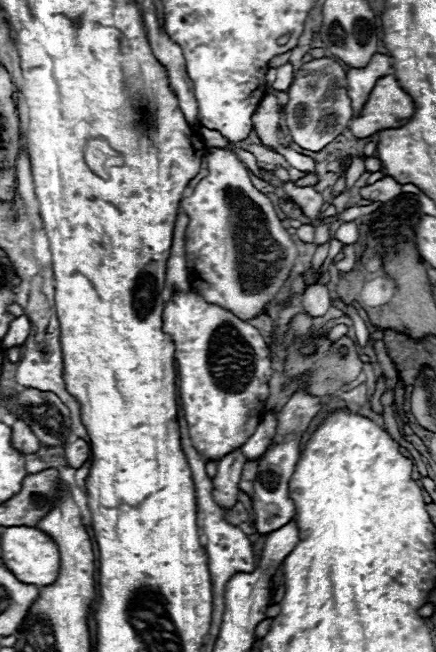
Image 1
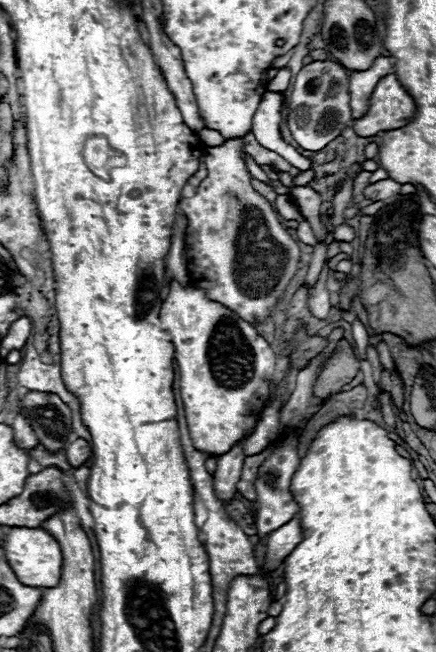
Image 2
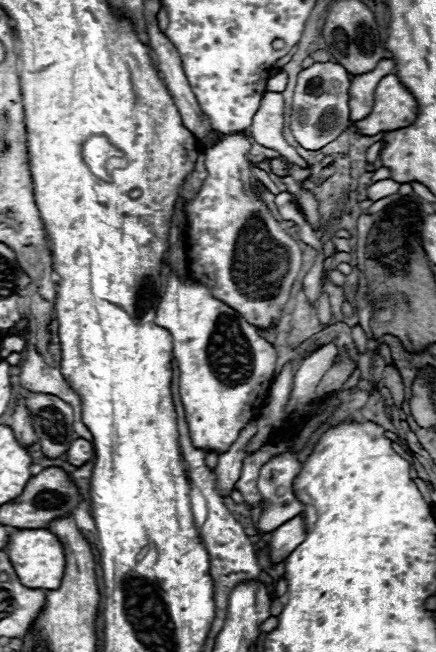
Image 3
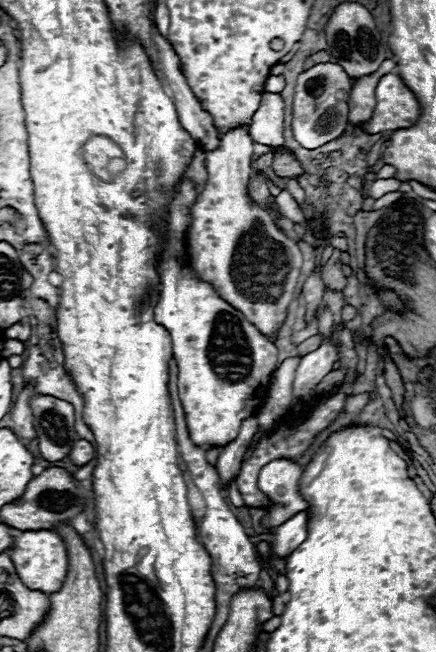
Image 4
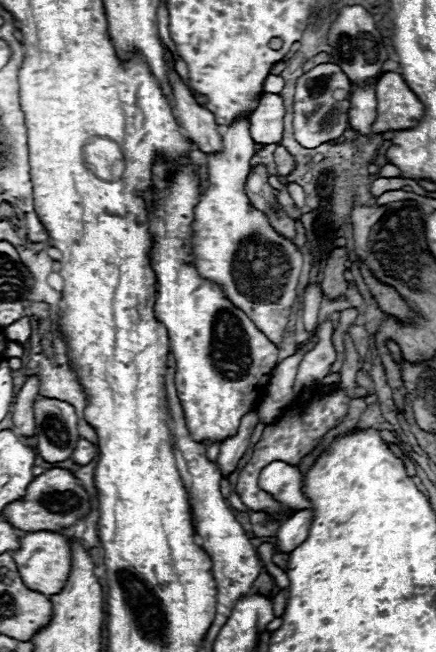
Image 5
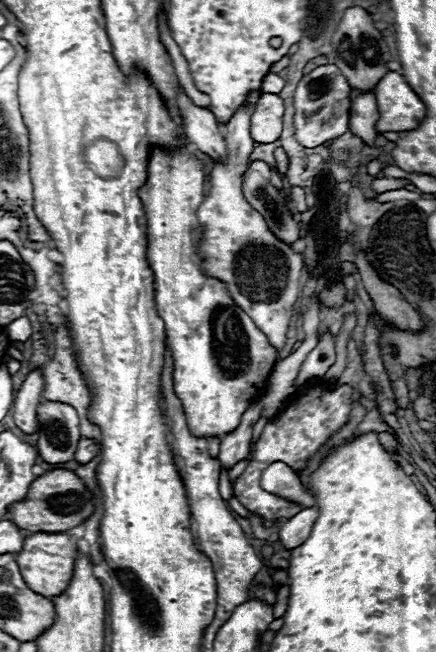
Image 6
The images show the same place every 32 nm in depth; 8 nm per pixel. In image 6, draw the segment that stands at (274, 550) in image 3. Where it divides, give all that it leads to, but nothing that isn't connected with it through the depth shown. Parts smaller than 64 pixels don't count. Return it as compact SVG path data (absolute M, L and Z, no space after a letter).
M304 508L296 516L286 520L284 526L280 528L280 534L278 534L280 544L286 550L294 550L296 546L300 546L310 536L310 528L316 518L318 518L318 508Z

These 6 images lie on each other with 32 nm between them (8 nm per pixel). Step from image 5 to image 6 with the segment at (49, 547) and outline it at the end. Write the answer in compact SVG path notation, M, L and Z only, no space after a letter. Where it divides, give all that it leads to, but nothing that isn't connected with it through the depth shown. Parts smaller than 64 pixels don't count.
M36 532L24 538L22 550L18 554L14 554L16 564L20 568L20 574L26 582L26 586L46 598L52 596L60 596L70 578L72 578L72 570L74 570L74 558L76 558L76 546L78 546L78 538L76 536L68 536L68 534L56 534L56 532Z

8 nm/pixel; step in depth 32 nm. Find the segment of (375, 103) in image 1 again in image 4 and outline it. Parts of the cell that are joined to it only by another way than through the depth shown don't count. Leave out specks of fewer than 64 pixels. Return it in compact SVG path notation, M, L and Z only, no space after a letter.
M386 74L376 86L376 106L372 118L366 122L366 134L378 134L384 130L410 128L420 116L420 104L416 96L402 84L398 74Z

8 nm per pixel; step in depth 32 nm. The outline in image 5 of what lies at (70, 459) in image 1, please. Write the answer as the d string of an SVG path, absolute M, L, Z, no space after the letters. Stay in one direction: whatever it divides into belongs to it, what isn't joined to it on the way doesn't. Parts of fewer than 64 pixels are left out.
M80 438L80 440L76 442L76 448L74 448L74 452L72 452L72 460L74 460L76 464L84 466L84 464L88 464L92 458L96 458L96 456L98 456L98 448L96 448L92 442L88 442L88 440L84 440L84 438Z

